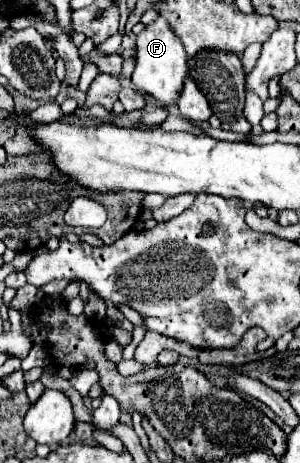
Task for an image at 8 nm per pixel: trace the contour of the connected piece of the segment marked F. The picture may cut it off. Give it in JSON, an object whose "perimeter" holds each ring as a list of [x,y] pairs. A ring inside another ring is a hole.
{"perimeter":[[[158,16],[136,36],[136,68],[132,74],[132,82],[136,90],[144,90],[146,94],[154,96],[160,104],[168,106],[180,98],[182,82],[188,72],[186,60],[188,56],[180,44],[180,38],[172,34],[170,24],[162,16]]]}

